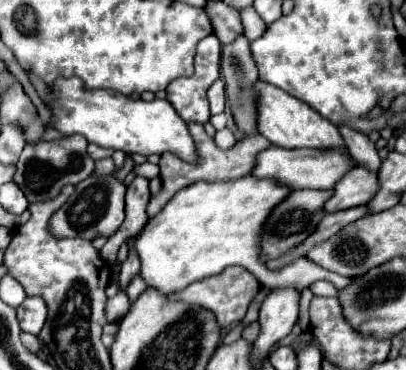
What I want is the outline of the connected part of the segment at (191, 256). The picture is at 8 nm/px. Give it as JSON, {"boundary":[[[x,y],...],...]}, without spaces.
{"boundary":[[[249,175],[235,181],[199,181],[189,189],[181,189],[179,193],[175,193],[171,203],[167,203],[155,217],[151,217],[135,237],[133,249],[141,261],[139,275],[143,277],[147,287],[159,289],[165,295],[181,291],[205,277],[217,275],[231,265],[249,269],[267,289],[295,285],[301,291],[303,287],[319,279],[331,281],[337,289],[349,285],[349,277],[331,273],[315,265],[307,257],[279,271],[269,271],[265,263],[259,261],[259,237],[263,231],[263,223],[271,209],[281,203],[289,195],[289,191],[291,189],[285,189],[271,179],[257,179]]]}

